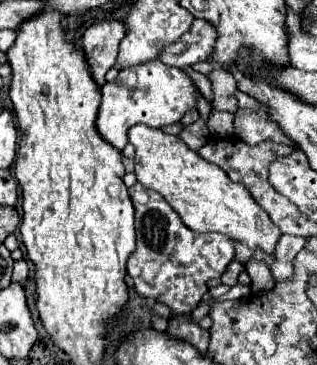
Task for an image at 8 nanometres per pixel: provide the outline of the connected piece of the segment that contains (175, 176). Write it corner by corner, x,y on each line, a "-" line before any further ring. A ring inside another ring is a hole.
133,125
129,129
129,143
135,147
135,175
141,185
161,193
169,205
181,215
181,221
193,231
219,231
237,241
235,259
247,263
253,257
253,249
261,247
265,253
275,251
275,243
281,231
273,225
265,213
265,223
261,221
261,205
243,187
233,183
227,173
205,161
197,151
189,149
177,135
169,135
161,129
149,125

